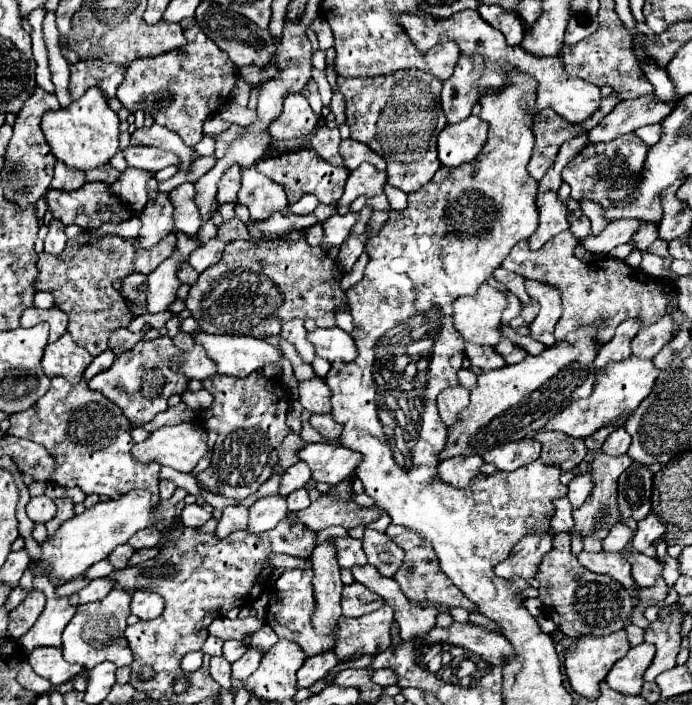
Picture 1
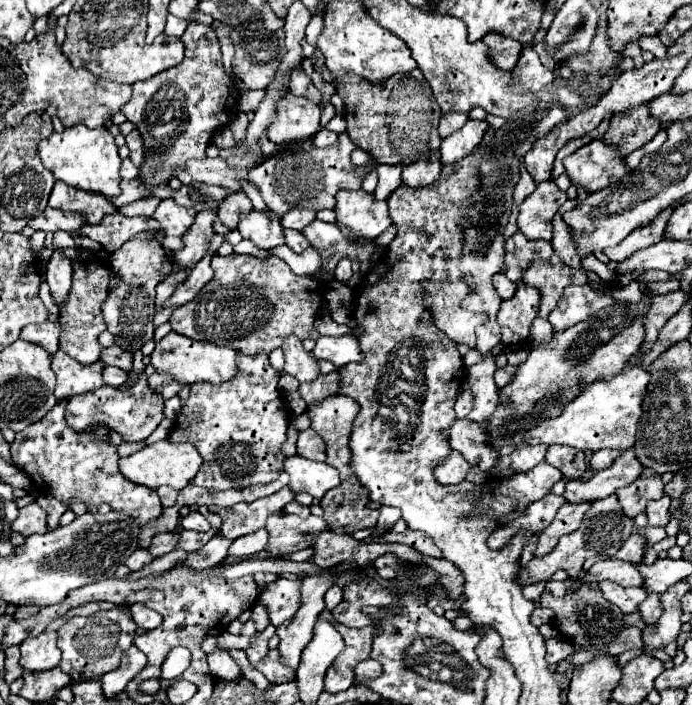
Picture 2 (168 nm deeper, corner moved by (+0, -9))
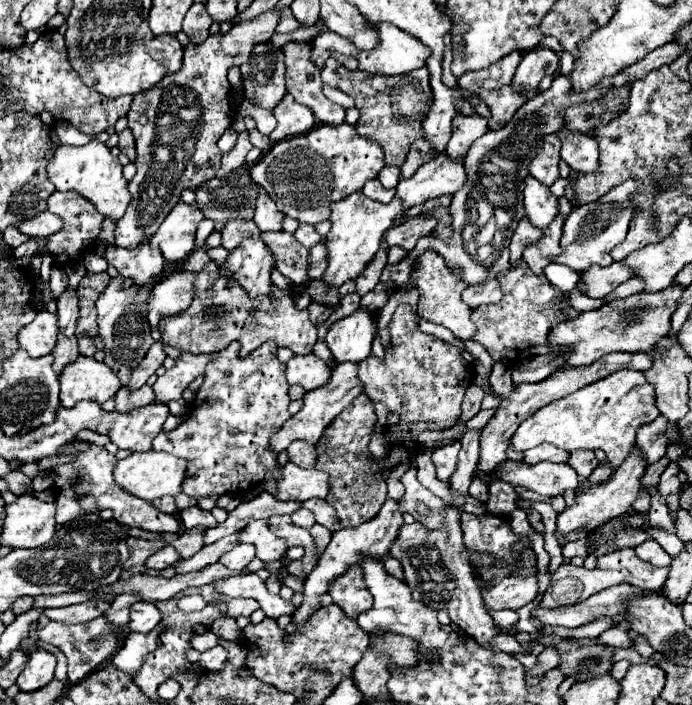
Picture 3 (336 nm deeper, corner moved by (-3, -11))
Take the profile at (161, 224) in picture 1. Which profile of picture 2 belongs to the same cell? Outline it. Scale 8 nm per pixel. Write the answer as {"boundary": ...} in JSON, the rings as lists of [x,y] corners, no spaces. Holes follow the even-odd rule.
{"boundary":[[[159,231],[139,233],[131,241],[127,241],[121,249],[113,251],[109,257],[111,271],[117,277],[117,289],[113,295],[107,297],[103,307],[103,317],[107,329],[115,335],[115,343],[129,351],[141,349],[143,343],[153,339],[155,287],[173,271],[173,265],[169,265],[169,259],[161,247],[161,239],[163,237]]]}

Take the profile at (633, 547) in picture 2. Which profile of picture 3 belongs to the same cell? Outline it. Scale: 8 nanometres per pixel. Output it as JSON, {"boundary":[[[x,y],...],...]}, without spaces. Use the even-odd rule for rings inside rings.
{"boundary":[[[652,537],[636,547],[636,555],[640,555],[642,561],[652,563],[654,567],[668,567],[672,563],[672,557]]]}

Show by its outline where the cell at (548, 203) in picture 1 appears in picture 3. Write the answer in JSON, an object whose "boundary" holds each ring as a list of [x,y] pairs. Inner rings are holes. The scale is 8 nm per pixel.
{"boundary":[[[528,175],[524,179],[524,183],[526,183],[526,187],[524,187],[524,209],[526,209],[526,215],[528,215],[528,219],[536,227],[544,229],[556,217],[556,213],[558,213],[558,201],[550,193],[550,189],[544,187],[532,175]]]}

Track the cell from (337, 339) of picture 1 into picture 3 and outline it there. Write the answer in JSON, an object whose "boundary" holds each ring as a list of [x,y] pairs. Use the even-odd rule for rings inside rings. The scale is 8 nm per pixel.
{"boundary":[[[360,307],[346,319],[336,321],[326,335],[326,345],[338,363],[354,361],[360,363],[370,357],[370,347],[376,337],[378,325],[374,313]]]}

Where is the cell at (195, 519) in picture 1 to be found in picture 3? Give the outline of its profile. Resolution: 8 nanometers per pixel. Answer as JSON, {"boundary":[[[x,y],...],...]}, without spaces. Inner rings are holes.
{"boundary":[[[198,505],[194,507],[186,507],[180,511],[180,521],[184,525],[184,529],[192,529],[192,527],[216,527],[216,519],[210,511],[204,511],[200,509]]]}

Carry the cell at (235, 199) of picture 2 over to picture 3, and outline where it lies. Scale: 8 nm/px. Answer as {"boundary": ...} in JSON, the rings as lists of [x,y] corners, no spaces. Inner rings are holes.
{"boundary":[[[232,221],[232,223],[226,223],[226,227],[222,231],[222,247],[228,249],[228,251],[234,251],[242,243],[242,239],[246,239],[246,237],[256,239],[258,235],[260,235],[260,231],[254,225],[254,221],[250,221],[250,223]]]}

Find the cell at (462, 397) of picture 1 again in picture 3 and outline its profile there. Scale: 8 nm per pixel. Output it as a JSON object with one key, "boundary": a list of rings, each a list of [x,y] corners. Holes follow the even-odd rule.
{"boundary":[[[504,461],[504,467],[500,467],[500,475],[504,475],[508,483],[522,485],[546,497],[564,495],[568,489],[576,489],[580,485],[576,471],[566,463],[542,461],[532,467],[526,463]]]}

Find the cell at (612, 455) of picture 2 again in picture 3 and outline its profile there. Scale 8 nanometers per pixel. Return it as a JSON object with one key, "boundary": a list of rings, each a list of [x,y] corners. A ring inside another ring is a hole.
{"boundary":[[[600,463],[594,471],[592,471],[592,475],[590,475],[590,483],[594,483],[594,485],[600,485],[600,483],[606,483],[610,477],[612,477],[612,467],[608,465],[608,463]]]}

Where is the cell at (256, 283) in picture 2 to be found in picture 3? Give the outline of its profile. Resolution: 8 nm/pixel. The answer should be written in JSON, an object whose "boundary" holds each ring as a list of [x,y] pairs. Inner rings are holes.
{"boundary":[[[212,261],[206,263],[196,277],[194,301],[190,307],[178,315],[162,317],[158,327],[162,333],[162,343],[192,355],[218,353],[232,341],[242,345],[244,355],[266,341],[274,341],[278,347],[288,347],[296,355],[308,355],[316,343],[316,325],[308,319],[308,311],[298,311],[294,307],[290,293],[280,291],[274,285],[270,297],[248,299],[244,289],[234,279],[220,275],[220,267]]]}

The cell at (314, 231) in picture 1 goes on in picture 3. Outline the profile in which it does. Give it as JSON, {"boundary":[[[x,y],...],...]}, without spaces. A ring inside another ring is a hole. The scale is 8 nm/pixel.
{"boundary":[[[286,231],[278,233],[262,233],[260,235],[266,243],[266,247],[274,253],[274,267],[292,279],[296,285],[306,287],[310,277],[308,277],[308,249],[304,249],[300,243],[296,243],[294,235]]]}

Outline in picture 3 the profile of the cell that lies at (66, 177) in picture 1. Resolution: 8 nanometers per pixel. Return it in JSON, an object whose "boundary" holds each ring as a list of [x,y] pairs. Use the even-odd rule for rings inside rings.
{"boundary":[[[56,191],[54,195],[48,197],[48,203],[46,203],[46,205],[48,205],[48,211],[50,211],[50,213],[56,213],[56,215],[62,217],[64,227],[62,227],[58,233],[46,237],[46,245],[44,245],[42,249],[36,249],[36,255],[46,255],[46,253],[48,253],[48,255],[52,255],[54,263],[60,265],[60,267],[74,265],[76,261],[70,261],[70,259],[80,257],[84,251],[88,251],[88,249],[94,245],[96,235],[98,235],[100,229],[102,229],[104,217],[96,211],[96,207],[92,207],[92,203],[90,203],[88,199],[84,199],[84,197],[76,195],[76,193]]]}

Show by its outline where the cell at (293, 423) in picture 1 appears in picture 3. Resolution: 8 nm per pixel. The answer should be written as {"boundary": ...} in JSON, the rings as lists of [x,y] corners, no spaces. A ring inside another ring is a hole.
{"boundary":[[[286,463],[282,477],[276,481],[274,497],[280,501],[306,501],[312,497],[324,499],[328,495],[328,475],[324,471],[302,469]]]}

